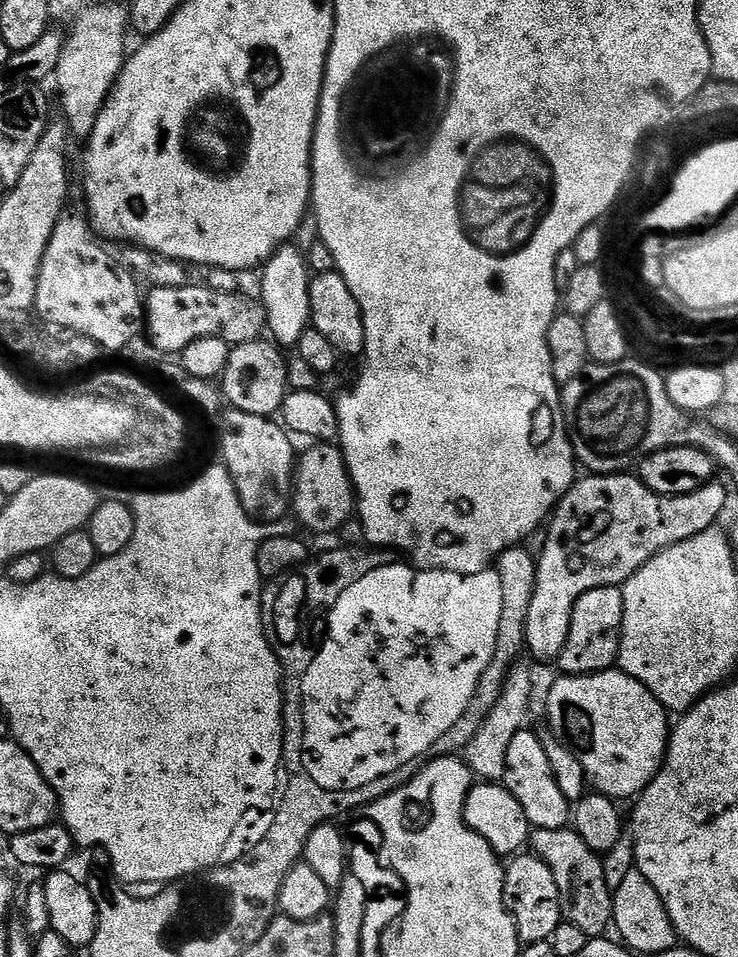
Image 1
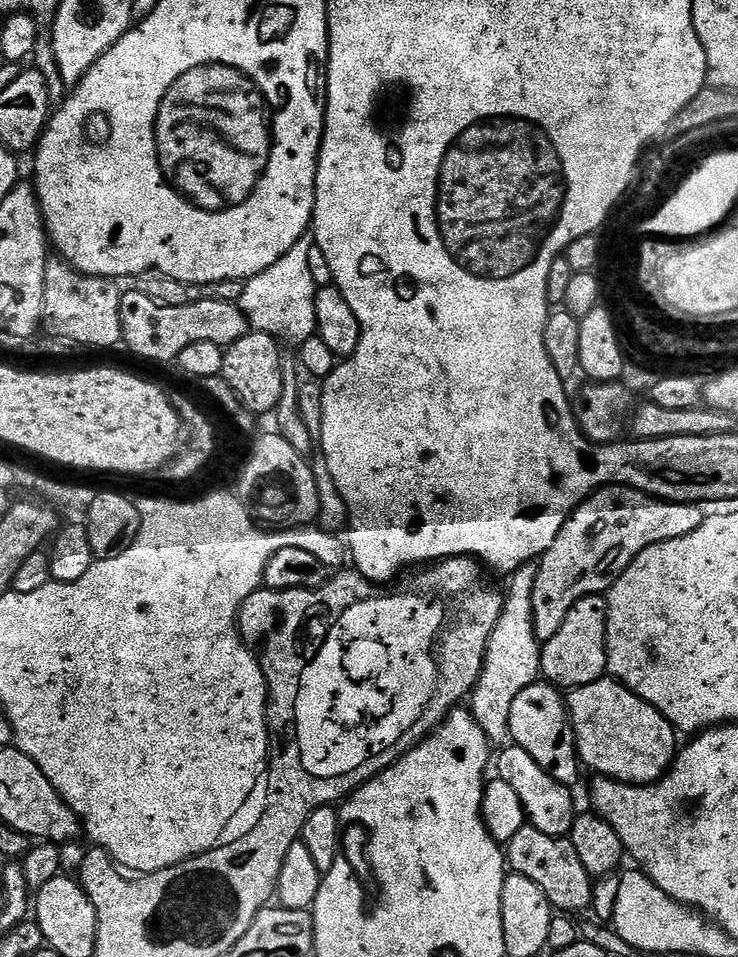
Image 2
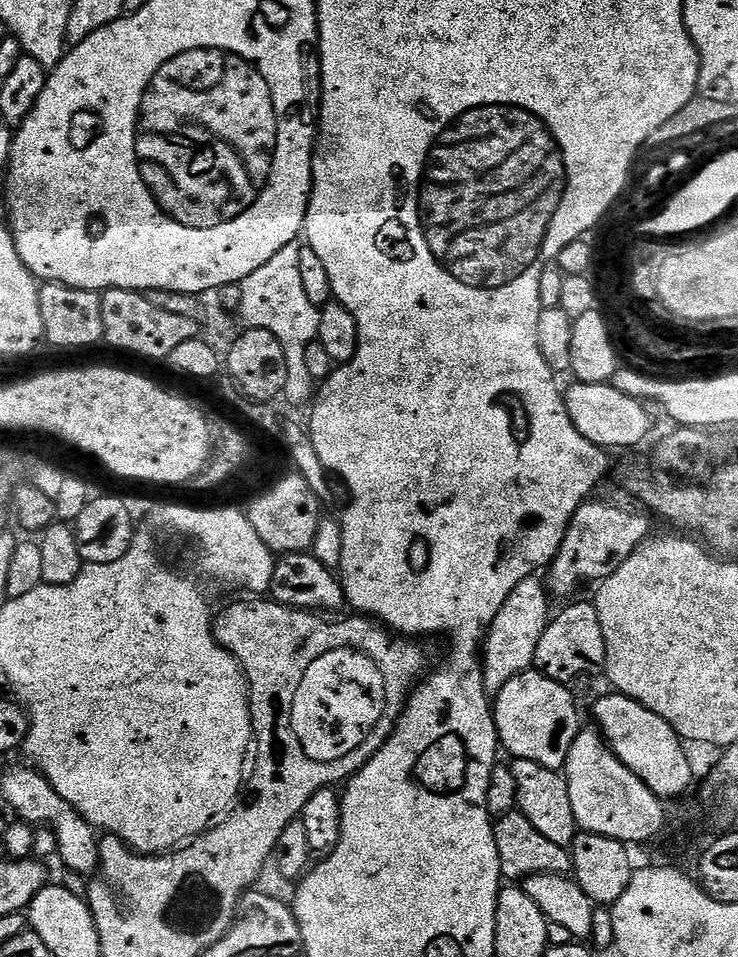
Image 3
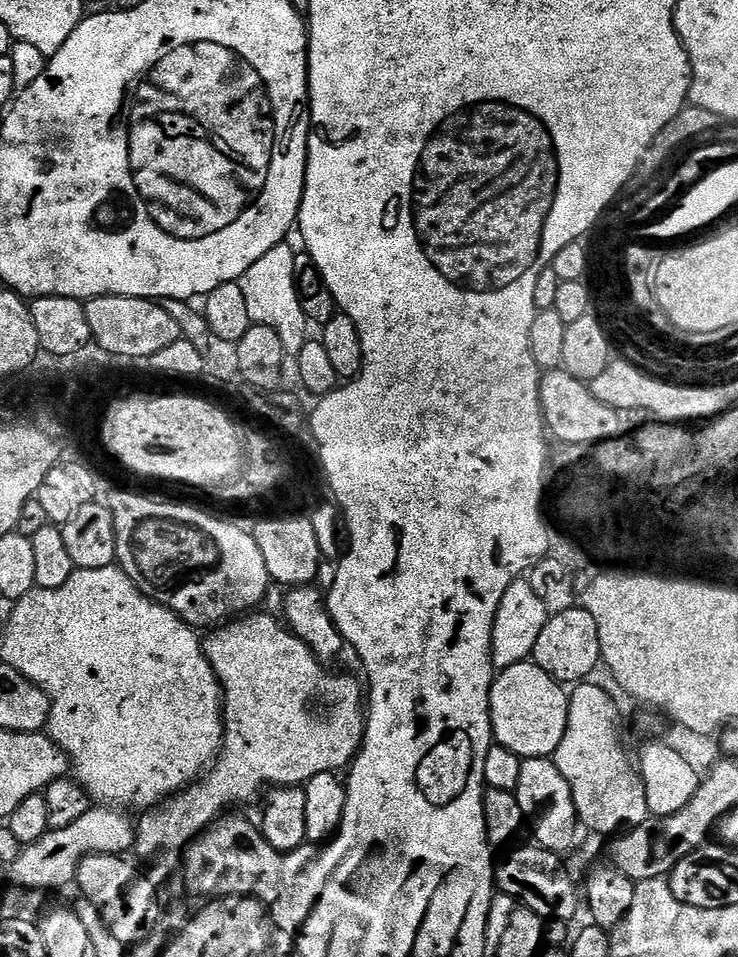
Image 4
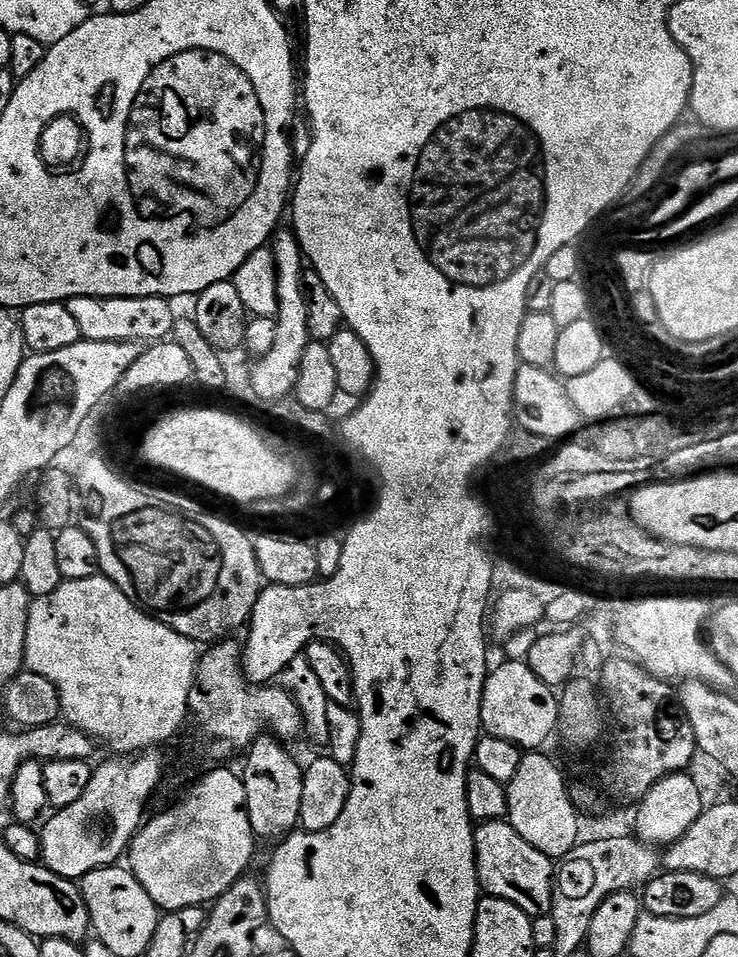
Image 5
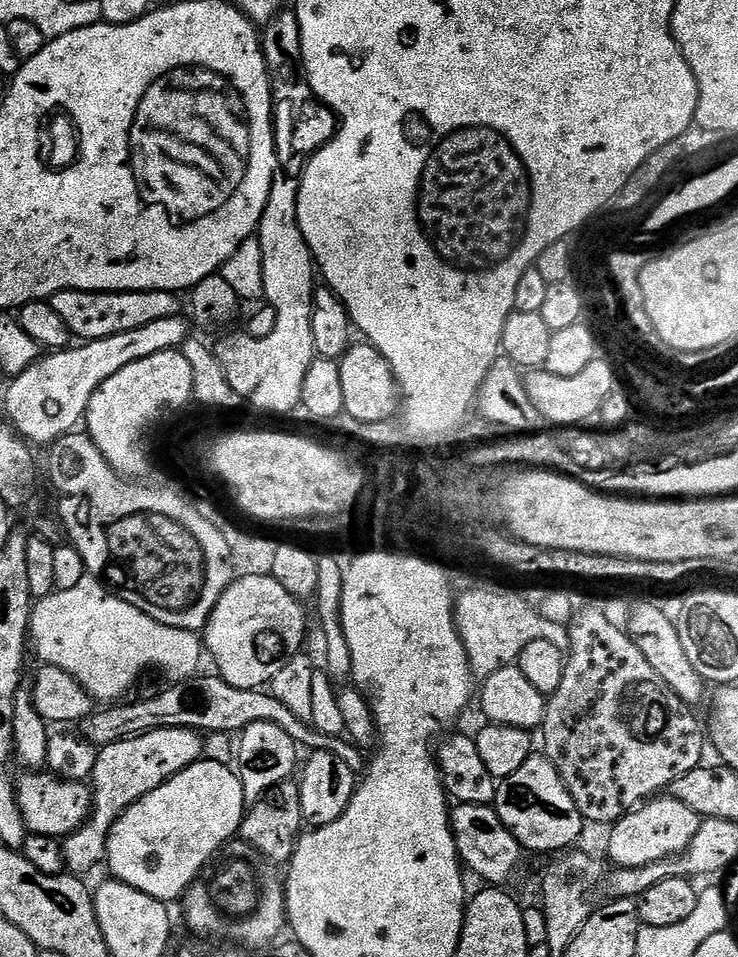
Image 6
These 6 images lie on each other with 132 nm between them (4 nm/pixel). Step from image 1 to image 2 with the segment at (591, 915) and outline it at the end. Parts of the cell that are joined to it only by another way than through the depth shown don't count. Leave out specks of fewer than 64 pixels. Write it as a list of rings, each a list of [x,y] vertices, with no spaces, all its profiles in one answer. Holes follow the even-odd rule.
[[[526,826],[510,838],[506,846],[506,864],[512,872],[536,883],[557,913],[577,914],[583,908],[591,909],[594,877],[588,873],[586,866],[582,866],[571,839],[542,834],[542,830]]]

